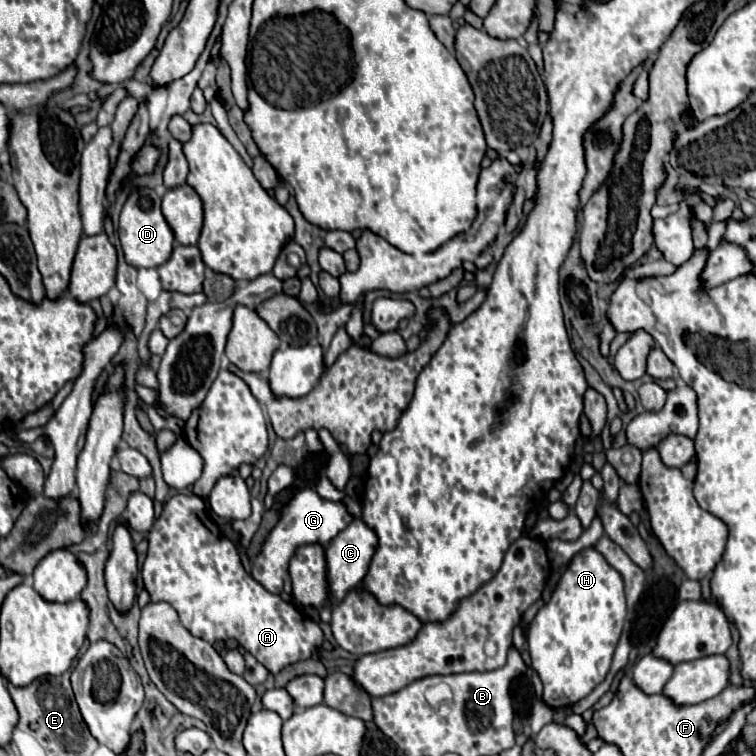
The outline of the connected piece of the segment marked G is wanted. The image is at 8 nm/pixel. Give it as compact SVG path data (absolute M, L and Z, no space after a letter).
M299 487L299 491L295 491L295 495L285 503L279 523L273 527L273 531L265 539L261 553L255 557L251 575L267 591L281 593L283 591L283 579L289 573L289 561L291 561L295 549L299 545L307 545L307 543L323 543L323 547L327 547L331 543L331 539L339 531L343 531L351 521L353 521L353 517L343 503L327 501L327 499L319 497L317 491L313 491L309 487Z

